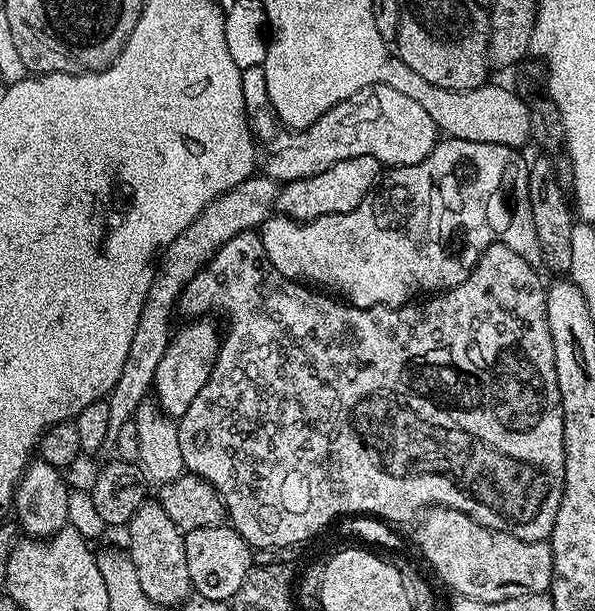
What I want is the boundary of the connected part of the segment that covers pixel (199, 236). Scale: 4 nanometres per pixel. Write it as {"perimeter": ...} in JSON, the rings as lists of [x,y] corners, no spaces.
{"perimeter":[[[266,175],[248,177],[231,191],[213,200],[192,221],[187,231],[183,231],[165,249],[158,264],[158,274],[148,289],[139,325],[135,329],[135,336],[131,339],[127,360],[123,365],[123,372],[107,398],[108,423],[104,450],[111,451],[116,448],[120,428],[136,416],[138,407],[144,404],[152,390],[155,370],[159,367],[163,352],[169,346],[169,338],[173,331],[171,317],[173,313],[175,315],[176,305],[186,284],[217,253],[223,243],[227,243],[227,240],[237,234],[260,228],[276,206],[279,189],[280,184]]]}

